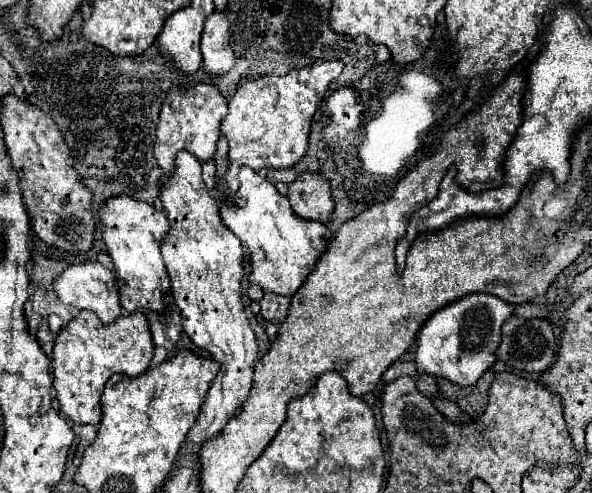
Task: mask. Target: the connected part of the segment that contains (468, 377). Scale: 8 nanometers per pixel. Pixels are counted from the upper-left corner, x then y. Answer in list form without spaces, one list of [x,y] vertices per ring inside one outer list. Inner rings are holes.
[[[468,294],[468,298],[460,298],[460,302],[452,302],[452,306],[436,310],[436,314],[432,314],[432,318],[428,318],[418,332],[418,372],[448,376],[460,386],[474,384],[482,372],[494,364],[500,330],[510,314],[512,306],[500,302],[500,298],[492,298],[490,294]]]

